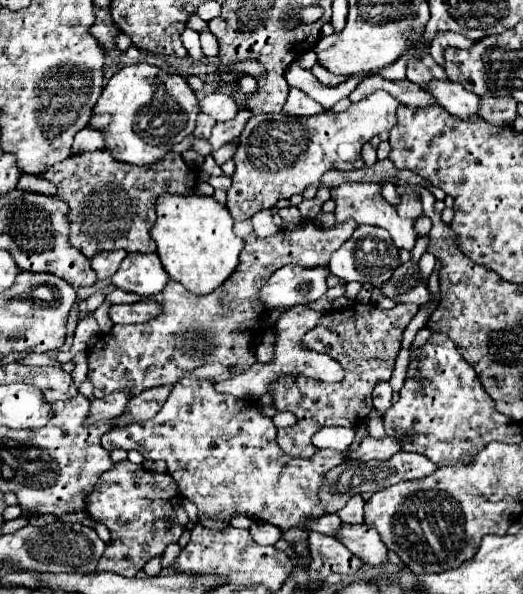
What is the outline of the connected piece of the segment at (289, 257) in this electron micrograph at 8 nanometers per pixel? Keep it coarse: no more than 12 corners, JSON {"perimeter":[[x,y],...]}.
{"perimeter":[[308,224],[258,238],[206,296],[168,280],[162,316],[88,350],[94,398],[256,364],[262,284],[327,266],[356,230]]}

